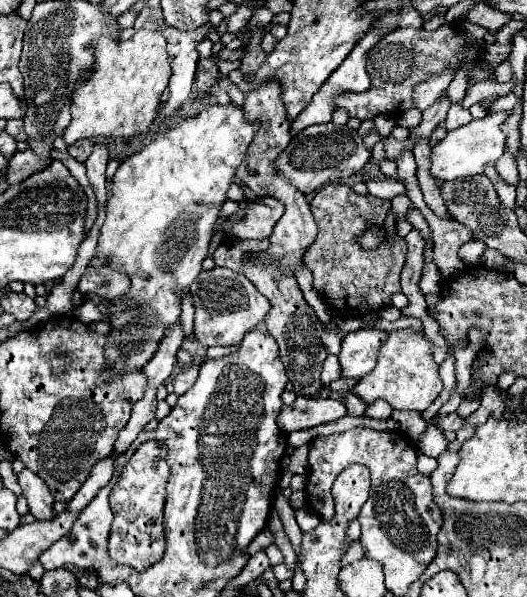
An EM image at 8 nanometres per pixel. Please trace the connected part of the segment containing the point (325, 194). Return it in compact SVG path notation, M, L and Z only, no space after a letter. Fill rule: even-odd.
M332 183L322 187L322 189L314 195L314 199L310 201L310 208L318 227L318 237L316 237L312 249L304 255L304 265L312 271L312 277L314 277L314 281L312 281L312 289L316 289L316 293L328 303L332 317L338 317L338 319L362 317L362 315L366 315L366 313L372 313L372 311L380 311L380 309L390 307L390 297L392 297L394 293L400 291L400 271L402 271L402 265L404 265L404 259L406 259L406 241L404 241L398 233L396 233L392 239L388 239L388 233L386 233L386 229L384 229L384 219L386 219L386 215L388 215L388 211L390 211L390 201L384 201L384 199L378 199L378 197L372 197L372 195L364 195L364 197L360 197L360 195L356 194L348 185ZM368 225L376 225L378 231L380 231L380 241L382 241L382 243L380 243L380 247L374 249L374 251L364 251L364 249L360 247L360 243L358 243L358 239L368 231Z

